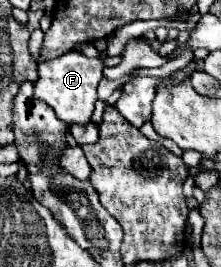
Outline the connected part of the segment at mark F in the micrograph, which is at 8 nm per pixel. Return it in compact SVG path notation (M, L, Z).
M69 50L63 56L47 62L39 62L39 78L35 82L35 98L47 102L55 114L69 124L87 124L97 102L97 84L103 78L103 60L87 58L77 50Z

